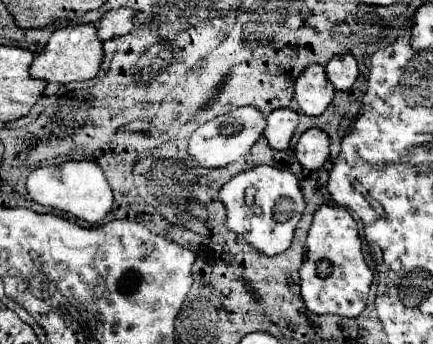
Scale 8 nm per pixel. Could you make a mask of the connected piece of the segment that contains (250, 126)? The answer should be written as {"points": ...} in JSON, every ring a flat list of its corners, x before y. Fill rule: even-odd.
{"points":[[243,106,243,108,231,110,231,112,215,118,215,120,209,120,209,122,201,124,189,136,189,156,195,158,205,168,227,166,227,164,239,160,241,156,245,156,251,150,251,146,261,136,263,128,265,128,265,118,255,108]]}

